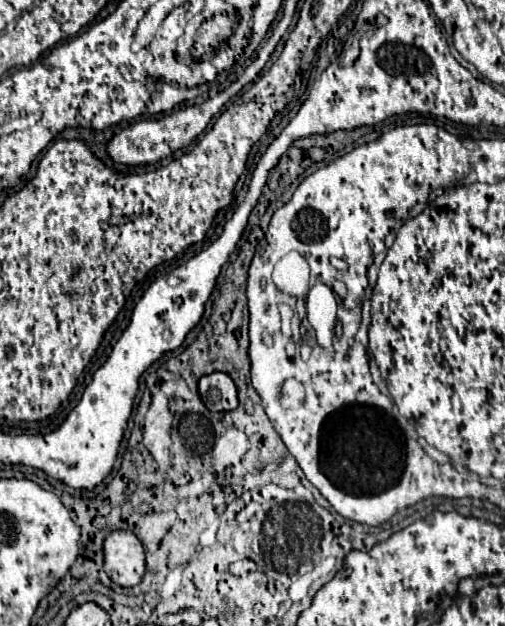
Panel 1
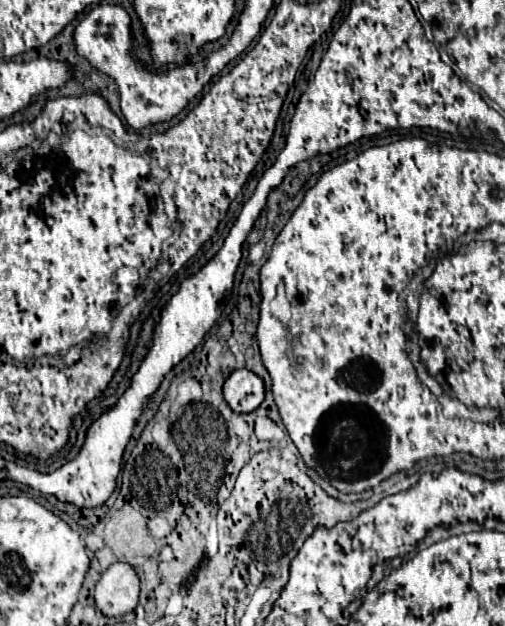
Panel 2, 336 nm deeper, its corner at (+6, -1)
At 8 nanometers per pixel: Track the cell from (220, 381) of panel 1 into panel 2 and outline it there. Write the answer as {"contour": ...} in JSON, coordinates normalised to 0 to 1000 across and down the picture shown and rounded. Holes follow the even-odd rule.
{"contour":[[[489,589],[461,593],[442,612],[442,634],[465,660],[497,660],[525,634],[521,609]]]}

